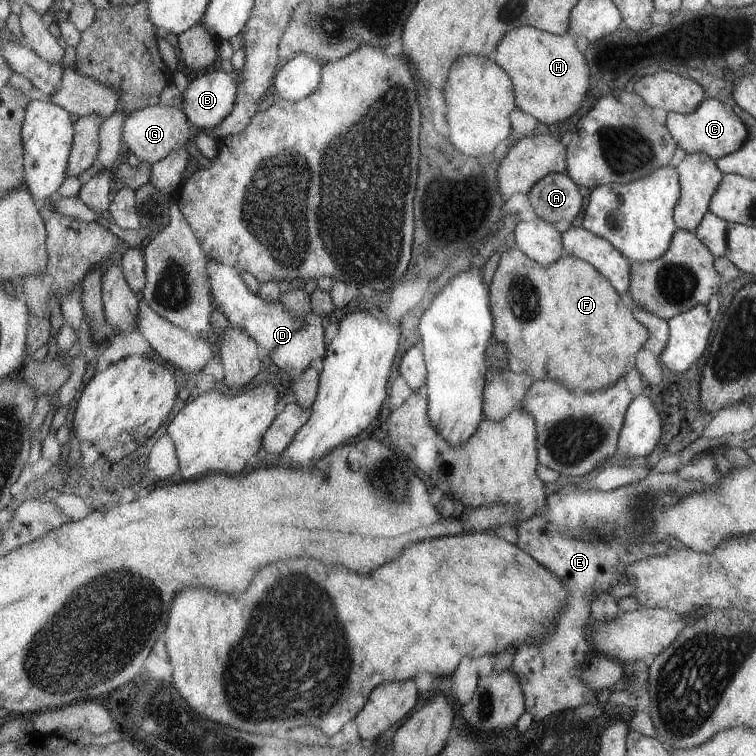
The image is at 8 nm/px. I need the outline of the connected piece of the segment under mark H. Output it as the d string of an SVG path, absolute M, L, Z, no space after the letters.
M527 25L507 31L501 42L494 48L492 59L509 75L514 87L514 101L519 110L530 114L541 125L555 124L569 118L579 106L581 98L589 88L589 68L583 54L577 50L571 35L565 31L563 34L547 34L547 31L528 27Z

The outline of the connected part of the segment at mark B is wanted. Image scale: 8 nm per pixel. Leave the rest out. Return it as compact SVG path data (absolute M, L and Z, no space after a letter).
M218 67L191 75L181 93L180 108L193 127L209 130L217 127L234 108L239 85L231 74Z

